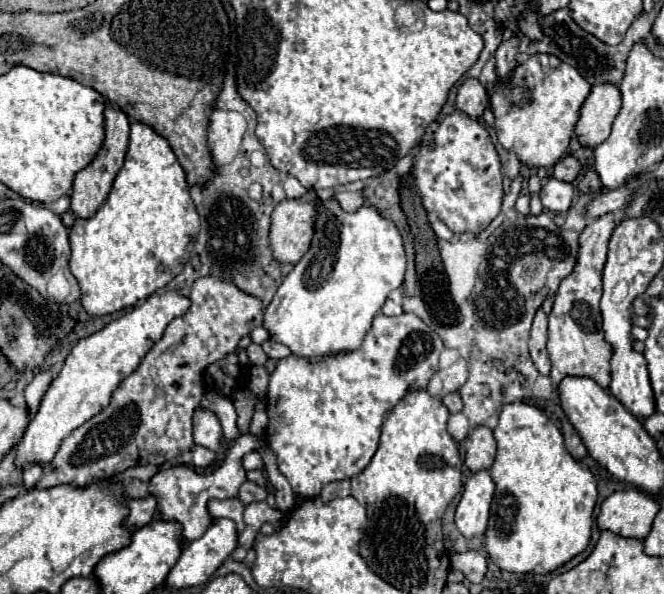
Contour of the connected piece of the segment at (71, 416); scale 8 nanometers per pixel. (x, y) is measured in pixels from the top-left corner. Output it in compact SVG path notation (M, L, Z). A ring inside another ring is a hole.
M159 290L119 320L113 320L99 332L77 342L65 358L63 370L53 378L47 394L43 396L37 416L29 422L21 438L17 448L17 466L27 468L31 462L49 464L61 440L109 404L109 398L119 382L139 366L143 356L163 336L167 324L185 314L189 306L189 298L179 290Z

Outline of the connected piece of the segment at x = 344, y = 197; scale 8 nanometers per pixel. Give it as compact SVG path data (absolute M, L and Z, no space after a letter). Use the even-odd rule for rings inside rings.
M335 192L335 198L343 206L343 210L347 210L347 212L355 212L365 202L361 192Z

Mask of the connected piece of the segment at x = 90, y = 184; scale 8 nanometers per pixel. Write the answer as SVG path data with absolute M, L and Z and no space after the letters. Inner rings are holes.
M113 104L105 106L105 142L99 150L99 154L95 156L95 160L77 172L75 182L73 182L73 194L71 194L71 210L75 212L75 216L79 218L89 218L95 214L95 210L105 202L111 184L117 176L117 172L121 170L123 162L125 162L125 154L127 154L127 146L129 146L129 118L127 114Z

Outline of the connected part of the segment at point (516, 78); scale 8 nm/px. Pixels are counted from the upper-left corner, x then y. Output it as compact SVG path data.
M535 54L527 62L519 64L513 72L511 84L495 86L491 96L491 110L495 114L497 140L505 150L513 150L527 166L553 166L567 150L579 110L591 92L587 78L581 78L579 70L573 70L567 62L561 62L553 54Z

